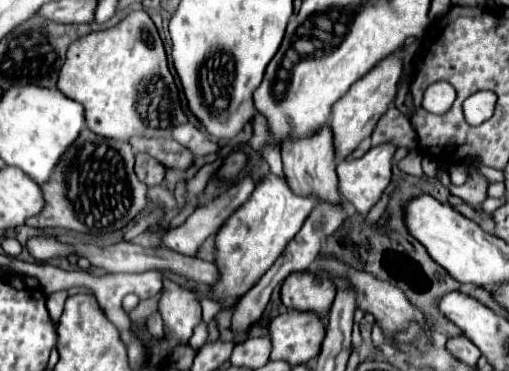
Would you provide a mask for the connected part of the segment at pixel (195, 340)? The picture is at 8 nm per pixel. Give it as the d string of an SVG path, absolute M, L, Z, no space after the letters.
M200 322L200 326L196 326L193 331L193 335L189 340L190 346L194 348L194 350L198 350L204 342L206 342L206 336L208 336L208 330L206 330L206 324L204 322Z

